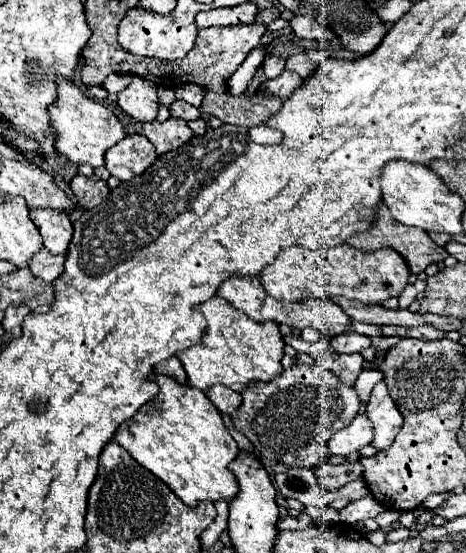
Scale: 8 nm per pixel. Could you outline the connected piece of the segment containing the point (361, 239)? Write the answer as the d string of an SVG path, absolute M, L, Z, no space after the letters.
M384 203L378 205L372 227L370 227L368 231L360 231L360 235L350 235L350 239L346 239L346 243L352 245L352 247L356 247L356 249L362 249L362 251L376 251L376 249L392 247L392 249L396 249L396 251L406 259L410 271L416 273L416 275L422 273L430 263L440 263L440 261L444 261L444 259L448 257L448 253L444 251L444 247L438 247L438 245L428 237L426 231L416 229L416 227L406 227L406 225L398 223L398 221L390 215L390 211L388 211L388 207L386 207Z

